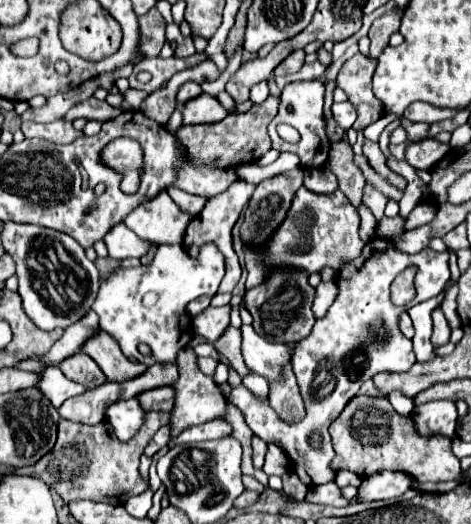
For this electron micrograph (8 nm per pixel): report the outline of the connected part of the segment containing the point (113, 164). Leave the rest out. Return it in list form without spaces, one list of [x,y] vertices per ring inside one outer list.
[[[118,137],[110,141],[102,149],[100,161],[112,171],[122,175],[120,187],[124,193],[136,193],[136,189],[140,187],[140,179],[136,177],[136,165],[144,165],[144,163],[142,163],[142,149],[134,139]]]

